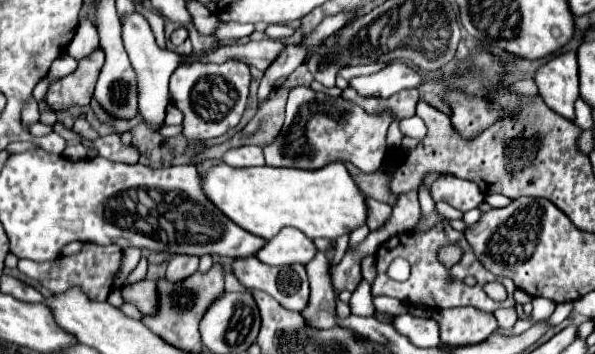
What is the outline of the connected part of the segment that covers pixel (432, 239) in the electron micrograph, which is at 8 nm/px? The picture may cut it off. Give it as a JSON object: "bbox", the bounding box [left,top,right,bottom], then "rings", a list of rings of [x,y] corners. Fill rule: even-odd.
{"bbox":[372,222,514,312],"rings":[[[438,222],[436,226],[432,226],[430,230],[424,230],[424,232],[404,232],[404,234],[396,234],[392,236],[390,240],[386,240],[378,252],[376,252],[376,266],[378,266],[378,276],[372,284],[372,294],[384,294],[384,296],[392,296],[392,298],[398,298],[402,304],[408,304],[408,306],[426,306],[430,310],[438,310],[438,308],[456,308],[456,306],[474,306],[478,310],[484,310],[484,312],[494,312],[498,308],[514,308],[514,298],[512,298],[512,292],[514,292],[514,284],[510,278],[506,276],[494,276],[490,272],[486,272],[480,264],[480,260],[476,258],[472,246],[468,244],[466,236],[458,230],[454,230],[452,226],[444,224],[444,222]],[[444,244],[460,244],[464,248],[464,256],[462,260],[452,266],[452,268],[446,268],[438,262],[436,258],[436,250]],[[394,258],[406,258],[412,266],[412,272],[410,272],[410,278],[406,282],[394,282],[386,276],[386,268],[388,264],[394,260]],[[468,278],[474,278],[474,284],[468,282]],[[486,282],[502,282],[508,290],[508,298],[504,302],[494,302],[486,296],[486,292],[482,290],[482,286]]]}

